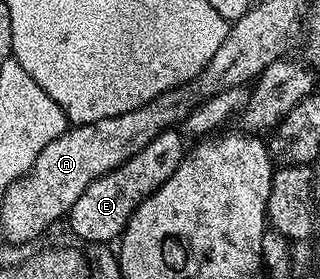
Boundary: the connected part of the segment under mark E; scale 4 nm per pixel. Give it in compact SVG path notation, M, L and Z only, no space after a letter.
M169 129L158 133L144 148L105 175L98 177L78 201L68 210L66 223L80 239L86 239L91 245L108 245L119 240L124 234L124 226L146 197L150 197L178 169L186 154L185 136L179 130Z

